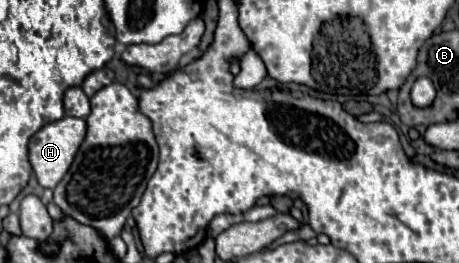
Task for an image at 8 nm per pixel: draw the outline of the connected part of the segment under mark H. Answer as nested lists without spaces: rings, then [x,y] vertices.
[[[64,116],[62,120],[50,122],[32,136],[30,164],[32,164],[34,174],[36,174],[42,188],[54,188],[64,178],[64,174],[68,172],[84,138],[86,138],[86,122],[82,118],[72,118],[72,116]]]

